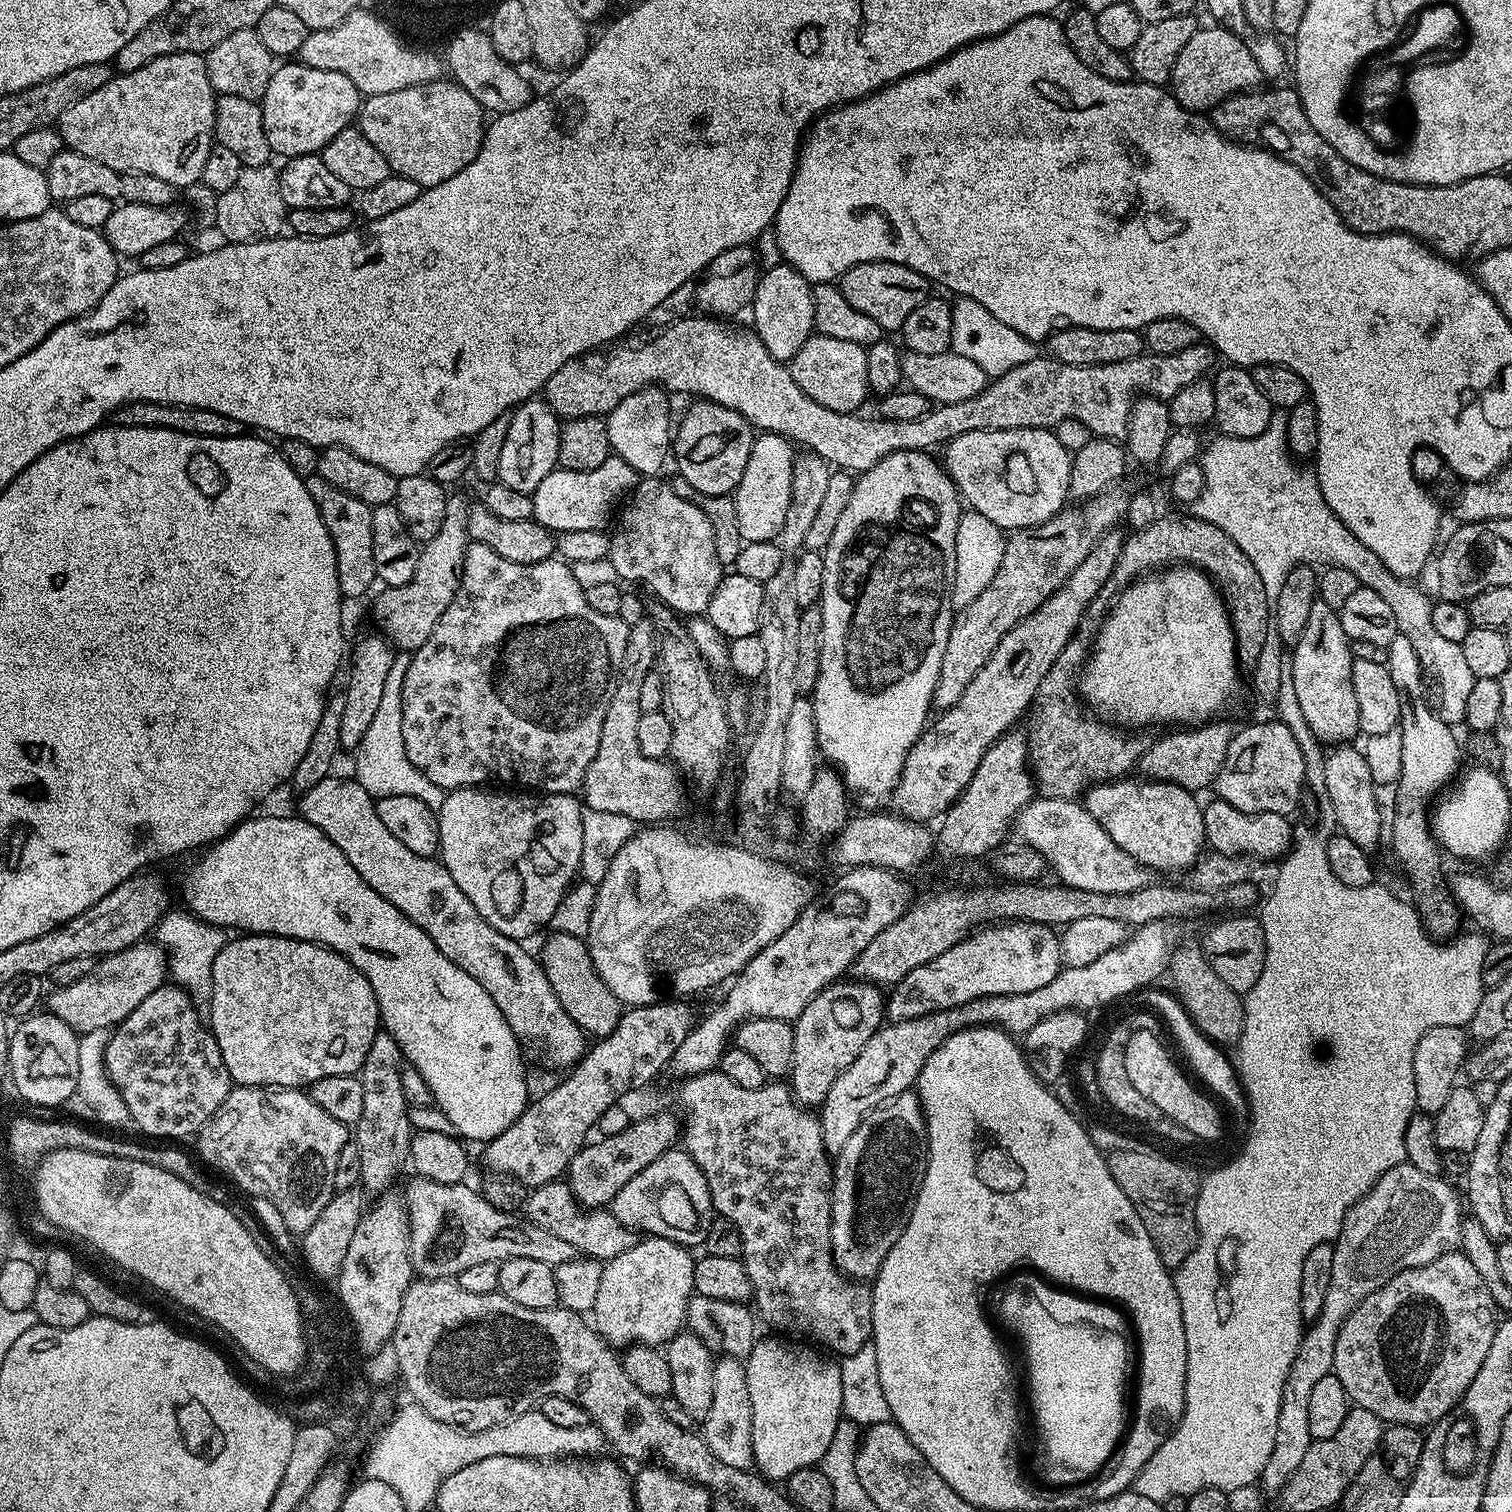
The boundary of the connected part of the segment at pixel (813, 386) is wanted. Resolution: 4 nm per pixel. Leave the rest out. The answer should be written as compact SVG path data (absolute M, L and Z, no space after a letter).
M813 334L808 341L794 354L790 362L792 377L798 386L802 386L802 394L810 394L818 406L826 406L826 410L839 412L856 412L870 396L866 372L866 348L863 344L842 342L838 338Z

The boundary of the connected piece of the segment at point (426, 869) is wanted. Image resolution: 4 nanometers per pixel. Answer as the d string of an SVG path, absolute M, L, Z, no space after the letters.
M330 774L322 782L318 782L318 786L299 797L299 815L312 824L317 824L334 842L334 846L338 846L338 850L342 850L342 854L350 858L350 866L354 866L354 870L362 874L369 886L378 890L378 894L382 894L386 902L398 906L398 910L402 910L402 914L406 914L410 922L417 924L432 939L434 946L438 946L438 950L442 950L442 954L446 954L446 958L454 962L454 966L466 970L466 974L476 980L489 1000L493 1000L498 1010L502 1010L517 1040L525 1045L532 1044L533 1050L550 1067L571 1069L586 1051L586 1033L580 1029L578 1022L574 1022L574 1018L570 1018L570 1014L566 1014L566 1010L562 1010L562 1002L558 1002L558 994L554 994L539 959L533 953L531 956L521 941L511 940L506 934L494 930L494 926L490 926L486 918L482 918L482 914L474 910L474 902L470 902L470 898L466 898L462 890L458 890L450 870L446 870L439 859L419 856L406 850L406 846L402 846L402 842L398 842L398 838L394 838L390 830L386 830L382 818L378 818L376 800L362 785L357 784L355 779L343 780L336 775Z

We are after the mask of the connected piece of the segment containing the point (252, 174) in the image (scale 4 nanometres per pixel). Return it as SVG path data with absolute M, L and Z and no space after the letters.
M271 163L242 169L238 182L216 198L214 228L230 244L249 244L255 240L275 240L288 228L289 206L282 198L279 171Z

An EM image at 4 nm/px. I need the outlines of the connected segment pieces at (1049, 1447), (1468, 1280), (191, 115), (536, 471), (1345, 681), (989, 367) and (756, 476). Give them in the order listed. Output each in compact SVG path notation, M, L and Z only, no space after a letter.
M1028 1275L1032 1276L1018 1277L1001 1294L1000 1320L1020 1339L1020 1352L1028 1371L1028 1400L1032 1403L1040 1456L1044 1459L1041 1481L1048 1486L1079 1486L1093 1479L1113 1459L1121 1443L1126 1416L1124 1420L1124 1396L1120 1387L1128 1364L1128 1344L1112 1325L1111 1318L1100 1313L1095 1299L1061 1290L1039 1275Z
M1453 1250L1444 1252L1434 1262L1426 1266L1411 1268L1405 1272L1400 1272L1390 1282L1386 1282L1375 1292L1367 1296L1363 1302L1346 1318L1342 1330L1338 1334L1338 1342L1334 1346L1334 1362L1332 1363L1332 1372L1342 1382L1346 1390L1349 1401L1355 1407L1370 1410L1379 1420L1383 1420L1385 1425L1410 1424L1413 1426L1435 1425L1452 1407L1459 1405L1464 1398L1464 1392L1474 1382L1474 1374L1482 1370L1482 1362L1486 1362L1486 1353L1490 1350L1490 1342L1494 1342L1494 1334L1498 1323L1498 1309L1493 1301L1490 1290L1484 1285L1482 1274L1474 1270L1474 1262L1466 1258L1463 1251Z
M201 53L166 54L133 72L113 75L106 86L98 86L82 102L74 102L60 116L58 131L65 149L86 154L86 158L94 158L94 162L102 162L110 170L121 174L150 174L170 182L177 190L187 190L200 180L206 154L210 154L214 143L217 95L208 77L208 61Z
M543 398L525 400L511 413L510 430L506 430L506 442L502 446L502 458L494 465L500 471L499 483L511 486L513 490L531 493L558 466L558 442L561 421Z
M1316 599L1310 606L1306 630L1302 630L1302 638L1298 638L1290 652L1290 688L1292 684L1305 726L1328 746L1351 741L1351 736L1360 732L1358 698L1354 698L1352 685L1353 659L1352 645L1346 630L1342 630L1339 611Z
M965 296L959 297L952 304L952 346L951 351L962 354L962 358L970 358L970 362L982 366L989 378L1006 374L1006 370L1014 370L1014 366L1022 366L1022 362L1037 359L1037 345L1028 340L1018 330L1006 326L1006 322L998 322L982 302L974 302Z
M776 432L757 435L752 442L750 458L742 470L742 482L738 482L734 499L738 510L738 530L745 542L775 541L780 535L786 506L790 506L792 489L793 441Z

